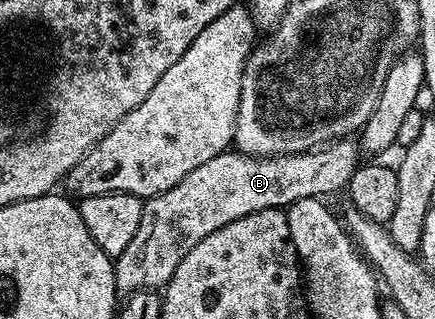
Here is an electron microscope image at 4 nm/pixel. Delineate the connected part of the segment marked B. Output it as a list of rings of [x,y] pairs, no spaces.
[[[343,138],[291,156],[249,156],[227,150],[216,158],[208,158],[204,166],[196,166],[172,190],[164,190],[143,203],[140,226],[132,242],[114,260],[115,289],[122,294],[165,289],[172,274],[176,274],[176,266],[184,262],[184,254],[200,238],[220,230],[220,226],[260,210],[285,210],[300,198],[330,198],[333,192],[341,193],[359,168],[358,156],[359,145],[353,139]]]

